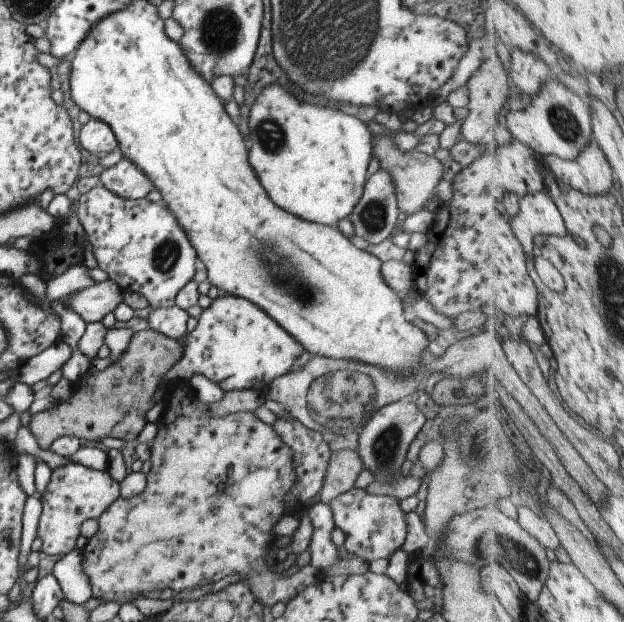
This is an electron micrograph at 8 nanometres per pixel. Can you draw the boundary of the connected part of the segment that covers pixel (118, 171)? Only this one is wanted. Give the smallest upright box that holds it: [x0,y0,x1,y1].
[99,157,154,200]

